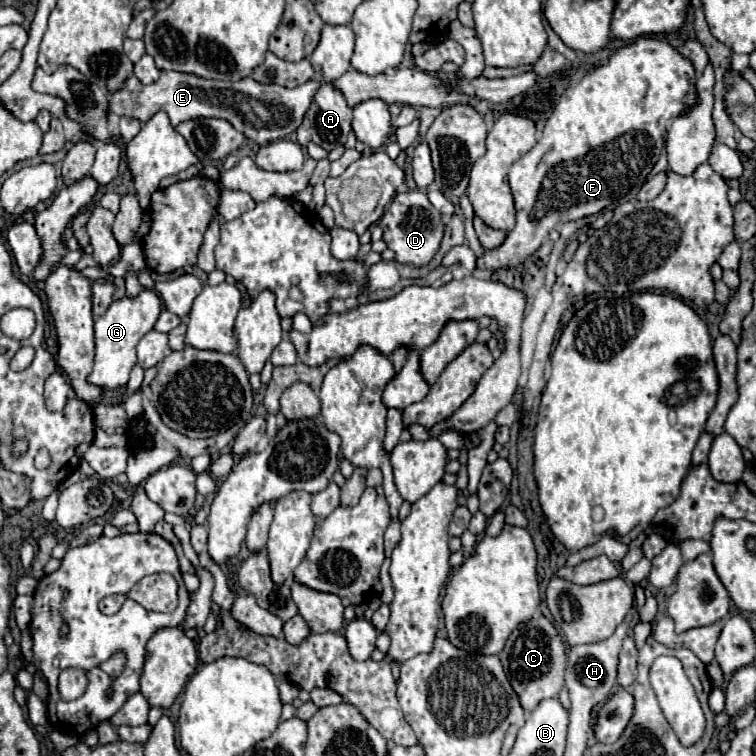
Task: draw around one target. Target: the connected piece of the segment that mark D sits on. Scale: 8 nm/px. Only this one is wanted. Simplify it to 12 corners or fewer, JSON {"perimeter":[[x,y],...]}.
{"perimeter":[[394,203],[382,239],[396,261],[422,267],[444,233],[432,203]]}

